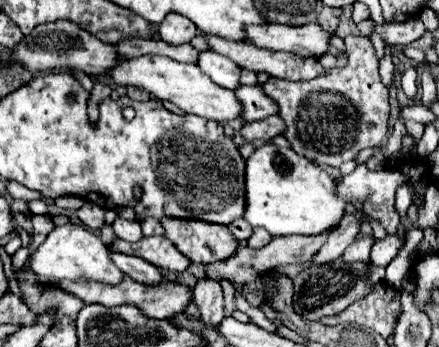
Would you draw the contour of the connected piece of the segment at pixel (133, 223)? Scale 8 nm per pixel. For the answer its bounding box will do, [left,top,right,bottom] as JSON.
[112,216,144,242]

